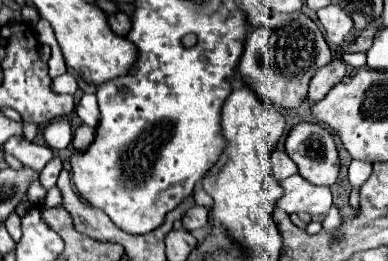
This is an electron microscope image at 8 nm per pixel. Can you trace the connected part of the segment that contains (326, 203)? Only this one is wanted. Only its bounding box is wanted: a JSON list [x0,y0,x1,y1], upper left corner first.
[277,174,331,216]

